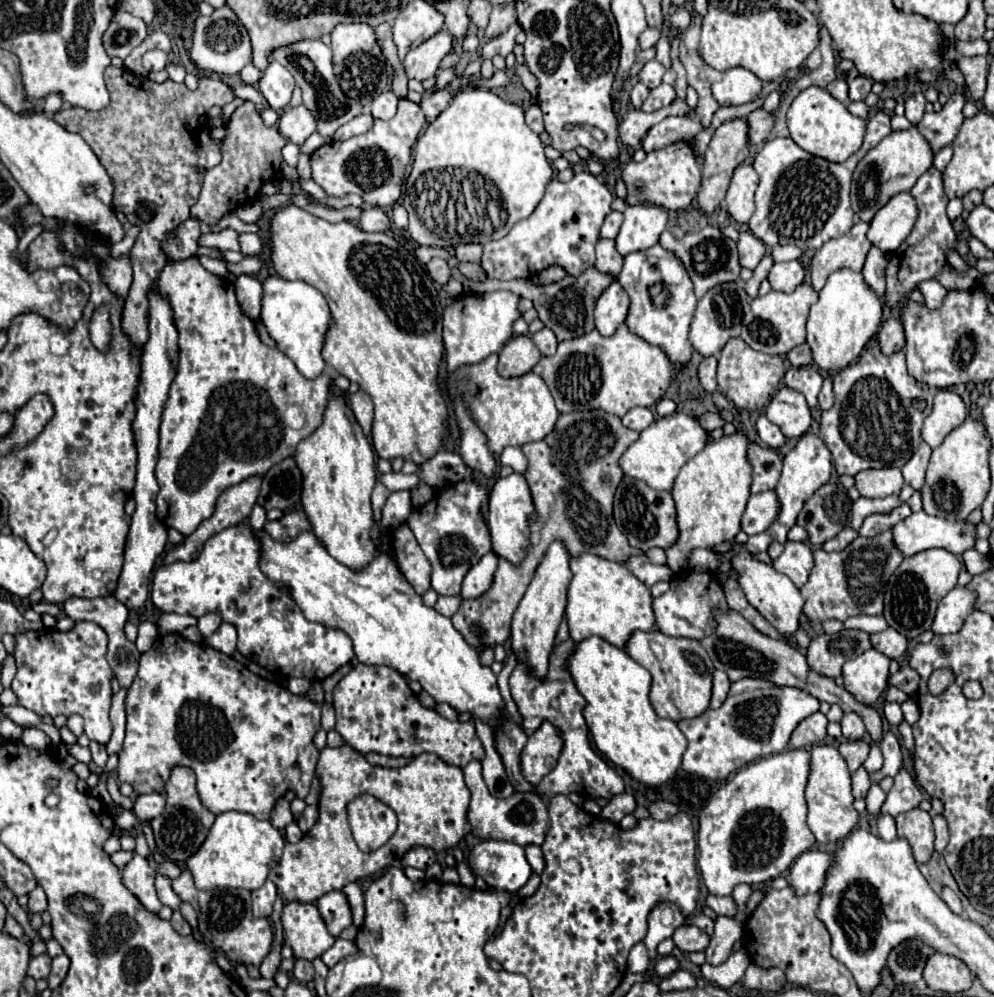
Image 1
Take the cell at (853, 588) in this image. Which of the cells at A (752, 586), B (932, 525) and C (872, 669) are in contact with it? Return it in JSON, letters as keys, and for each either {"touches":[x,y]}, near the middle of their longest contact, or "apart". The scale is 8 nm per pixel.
{"A":{"touches":[803,599]},"B":{"touches":[895,544]},"C":"apart"}

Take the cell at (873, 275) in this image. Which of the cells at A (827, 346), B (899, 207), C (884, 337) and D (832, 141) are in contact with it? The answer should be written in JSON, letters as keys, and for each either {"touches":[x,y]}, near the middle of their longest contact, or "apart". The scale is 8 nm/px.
{"A":{"touches":[869,287]},"B":{"touches":[879,248]},"C":"apart","D":"apart"}

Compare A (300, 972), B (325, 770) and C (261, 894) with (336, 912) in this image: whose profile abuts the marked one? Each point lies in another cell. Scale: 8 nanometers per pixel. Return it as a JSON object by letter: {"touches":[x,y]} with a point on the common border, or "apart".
{"A":"apart","B":{"touches":[327,893]},"C":"apart"}

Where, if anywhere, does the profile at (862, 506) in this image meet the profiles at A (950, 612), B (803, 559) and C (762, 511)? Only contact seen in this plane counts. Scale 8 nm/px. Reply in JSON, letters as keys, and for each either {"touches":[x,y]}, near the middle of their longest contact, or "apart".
{"A":"apart","B":"apart","C":"apart"}

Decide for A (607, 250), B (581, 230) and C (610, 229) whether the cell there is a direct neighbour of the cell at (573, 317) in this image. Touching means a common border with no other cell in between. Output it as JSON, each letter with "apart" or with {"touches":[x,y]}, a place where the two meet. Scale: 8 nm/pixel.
{"A":{"touches":[604,273]},"B":{"touches":[580,273]},"C":"apart"}

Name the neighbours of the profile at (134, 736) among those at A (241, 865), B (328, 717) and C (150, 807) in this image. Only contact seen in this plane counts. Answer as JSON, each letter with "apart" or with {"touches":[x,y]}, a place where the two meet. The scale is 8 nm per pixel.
{"A":{"touches":[246,812]},"B":{"touches":[320,716]},"C":{"touches":[149,793]}}

